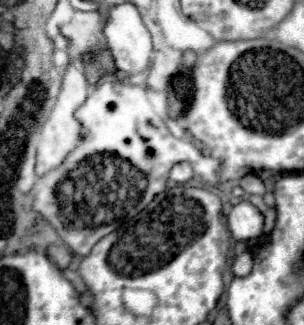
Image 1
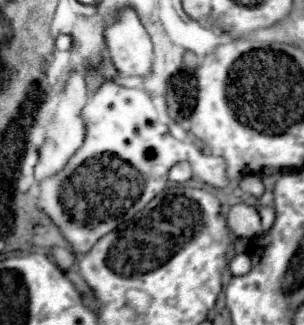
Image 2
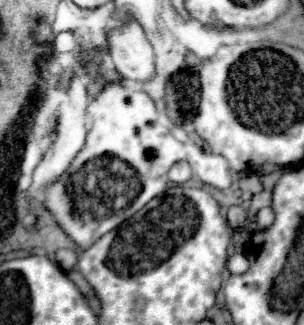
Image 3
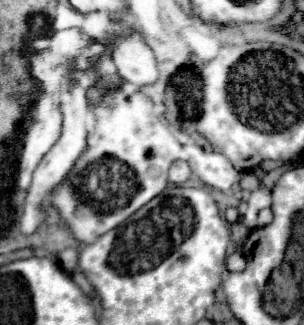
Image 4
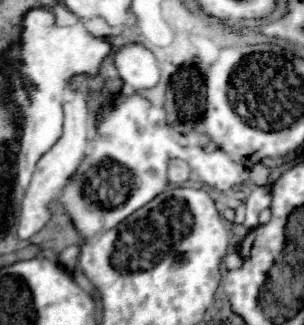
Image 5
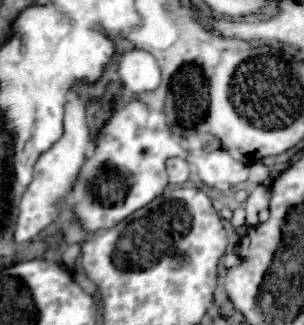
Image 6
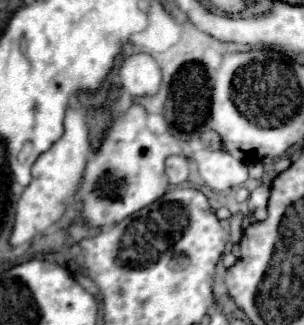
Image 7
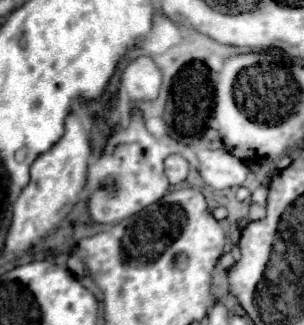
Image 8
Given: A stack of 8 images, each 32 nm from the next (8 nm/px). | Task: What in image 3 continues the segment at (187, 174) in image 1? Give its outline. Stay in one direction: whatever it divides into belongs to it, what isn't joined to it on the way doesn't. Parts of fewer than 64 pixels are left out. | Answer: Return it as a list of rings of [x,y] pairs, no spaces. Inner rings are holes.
[[[176,162],[172,168],[170,168],[170,172],[168,172],[168,178],[172,180],[172,182],[176,182],[176,184],[184,184],[184,182],[188,182],[190,180],[190,164],[188,162]]]

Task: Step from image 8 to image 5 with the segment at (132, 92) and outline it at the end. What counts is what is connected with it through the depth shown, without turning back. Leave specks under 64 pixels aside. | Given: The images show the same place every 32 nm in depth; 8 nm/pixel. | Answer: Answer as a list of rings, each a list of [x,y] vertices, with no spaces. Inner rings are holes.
[[[128,42],[114,52],[114,64],[120,78],[134,90],[152,88],[160,80],[160,70],[154,54],[140,42]]]

